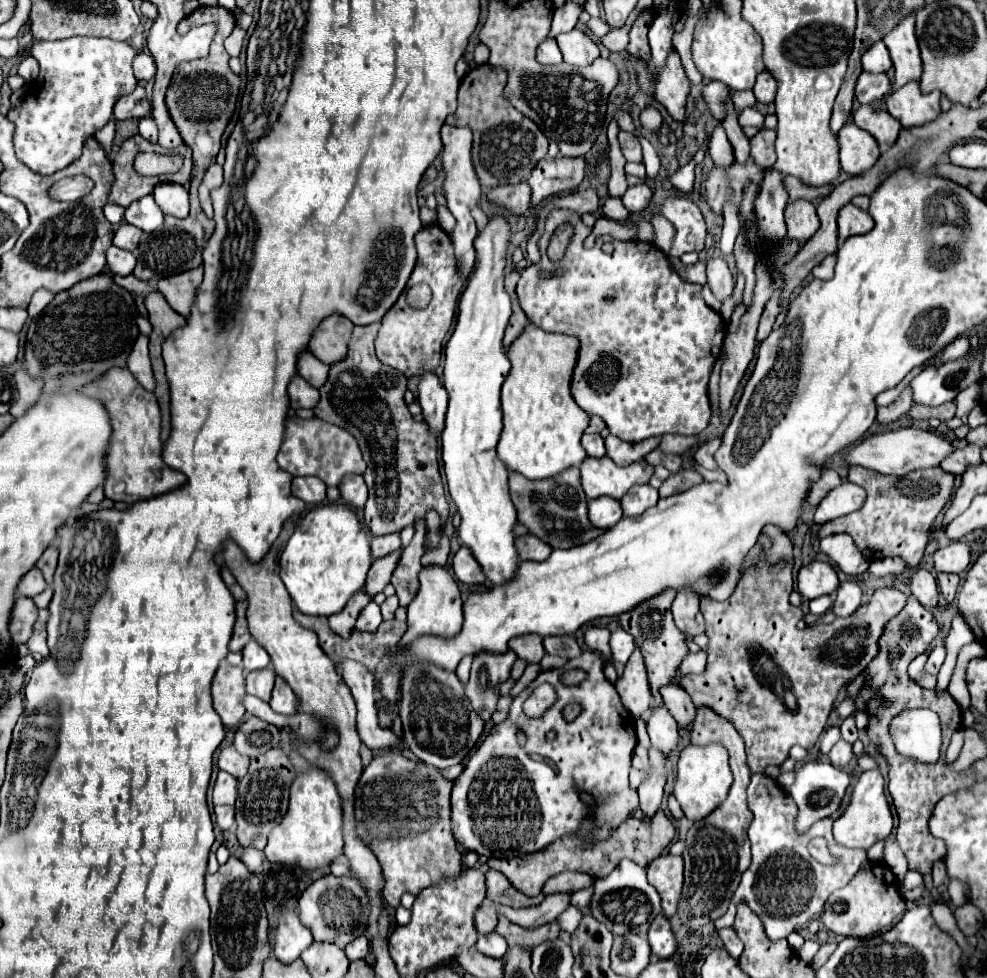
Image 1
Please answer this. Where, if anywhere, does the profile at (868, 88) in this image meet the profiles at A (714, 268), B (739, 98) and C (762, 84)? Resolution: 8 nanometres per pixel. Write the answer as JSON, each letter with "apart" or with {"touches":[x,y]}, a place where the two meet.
{"A":"apart","B":"apart","C":"apart"}

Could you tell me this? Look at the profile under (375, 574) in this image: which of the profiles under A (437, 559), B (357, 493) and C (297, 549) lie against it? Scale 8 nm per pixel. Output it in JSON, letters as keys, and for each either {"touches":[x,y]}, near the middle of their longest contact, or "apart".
{"A":"apart","B":"apart","C":{"touches":[367,573]}}

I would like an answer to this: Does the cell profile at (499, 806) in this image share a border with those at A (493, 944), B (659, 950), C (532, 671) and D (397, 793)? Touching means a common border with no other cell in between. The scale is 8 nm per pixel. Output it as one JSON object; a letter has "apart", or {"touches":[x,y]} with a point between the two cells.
{"A":"apart","B":"apart","C":{"touches":[527,685]},"D":{"touches":[450,802]}}

